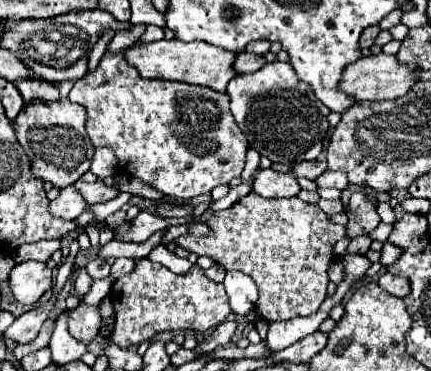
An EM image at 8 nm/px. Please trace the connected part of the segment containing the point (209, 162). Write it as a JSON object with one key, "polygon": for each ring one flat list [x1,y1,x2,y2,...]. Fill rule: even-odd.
{"polygon":[[106,51,100,65,84,79,74,83,70,101,86,107,86,131,92,145,110,147,118,157,118,167,122,173,138,177,156,187,160,193,178,201,210,193,216,185,230,183,244,169,248,141,230,113,230,97,226,93,216,93,198,85,142,79,138,69,132,69,132,65,126,61,124,51]]}

